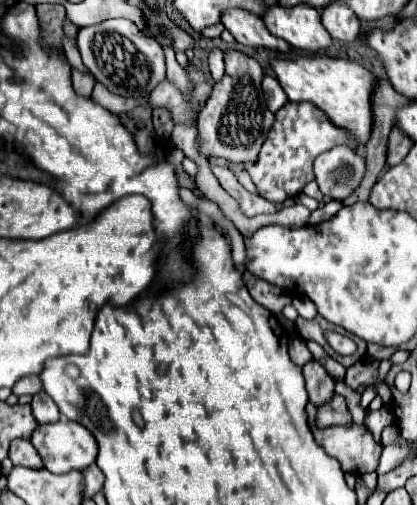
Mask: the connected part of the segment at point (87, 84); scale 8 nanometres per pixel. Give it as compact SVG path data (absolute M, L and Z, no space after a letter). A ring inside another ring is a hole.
M73 70L73 90L79 96L89 98L91 92L93 92L93 86L95 86L95 78L91 74L81 74L81 72Z

